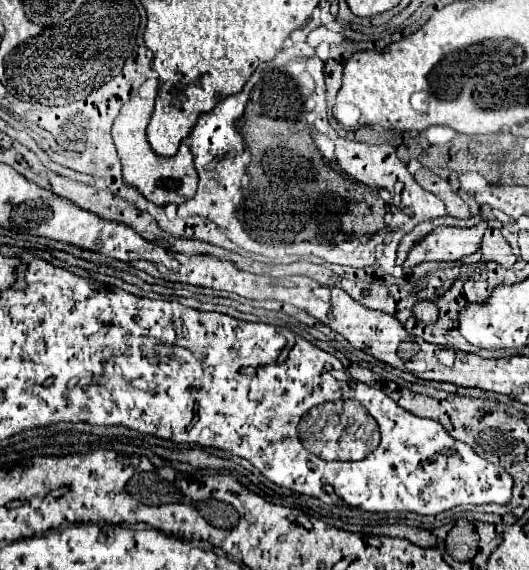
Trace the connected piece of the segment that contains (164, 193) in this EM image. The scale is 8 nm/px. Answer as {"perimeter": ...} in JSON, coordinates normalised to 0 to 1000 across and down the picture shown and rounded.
{"perimeter":[[[282,137],[263,154],[263,165],[229,189],[221,211],[214,214],[210,239],[214,239],[214,249],[217,249],[221,267],[225,267],[225,281],[233,291],[229,305],[233,305],[236,323],[259,330],[278,351],[285,351],[297,361],[312,361],[312,358],[335,358],[338,361],[338,358],[365,347],[376,312],[372,312],[372,302],[365,291],[365,270],[350,253],[342,253],[338,267],[327,277],[304,277],[304,274],[289,270],[289,263],[278,249],[274,225],[278,225],[278,214],[282,214],[282,204],[289,193],[297,151],[301,151],[301,144],[293,137]]]}

